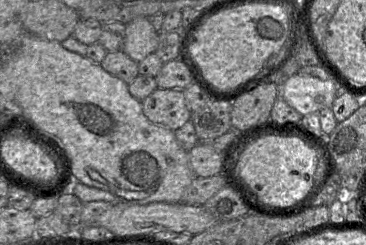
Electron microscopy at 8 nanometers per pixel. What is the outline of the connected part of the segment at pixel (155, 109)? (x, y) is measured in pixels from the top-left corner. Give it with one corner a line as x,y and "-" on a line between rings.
157,88
141,104
150,122
173,132
191,120
192,112
181,89

